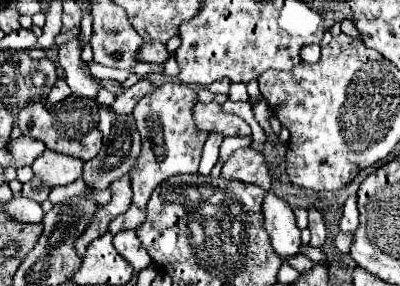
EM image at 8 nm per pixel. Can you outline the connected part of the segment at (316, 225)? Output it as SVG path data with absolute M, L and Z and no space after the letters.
M309 210L309 232L311 232L311 246L321 248L325 242L325 222L321 212Z

